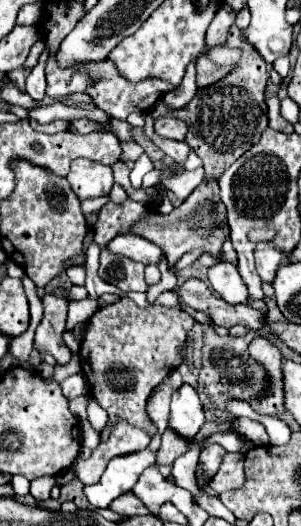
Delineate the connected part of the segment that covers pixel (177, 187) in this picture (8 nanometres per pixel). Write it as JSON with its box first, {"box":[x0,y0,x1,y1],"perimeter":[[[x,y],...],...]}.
{"box":[161,168,203,200],"perimeter":[[[197,168],[193,172],[185,172],[181,176],[169,176],[161,170],[161,184],[171,190],[179,200],[185,200],[195,186],[199,186],[203,180],[203,168]]]}

